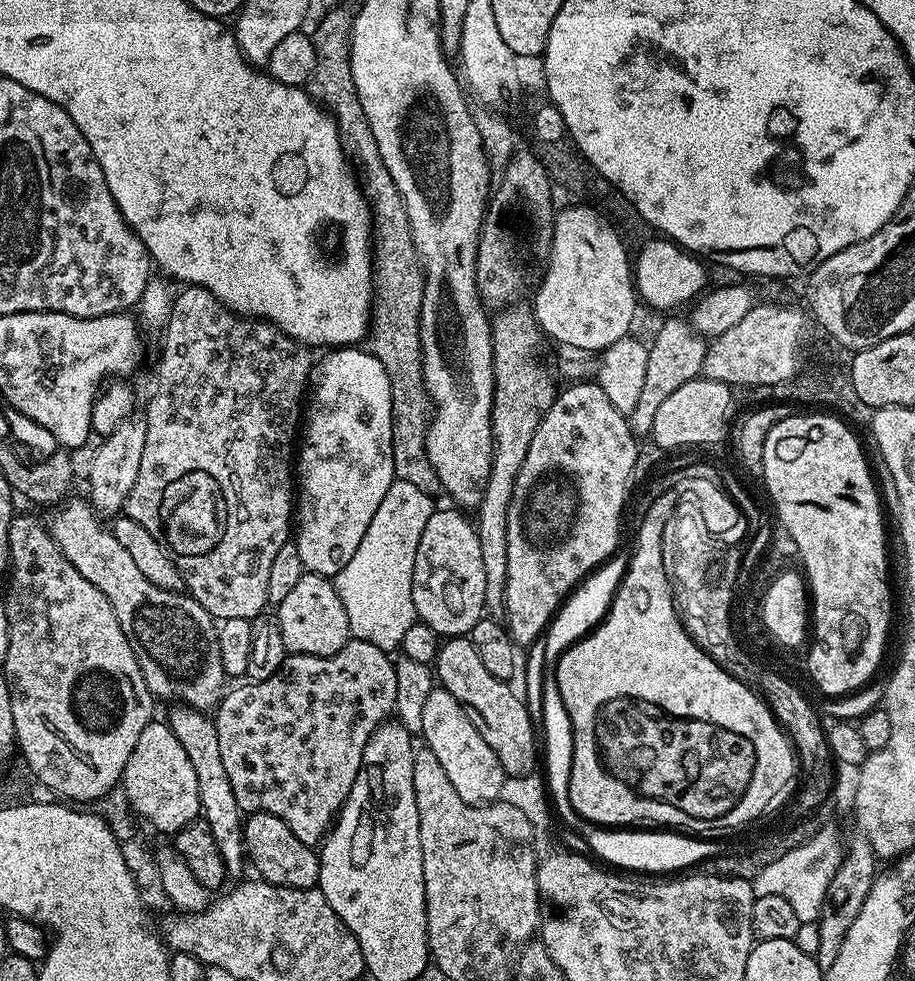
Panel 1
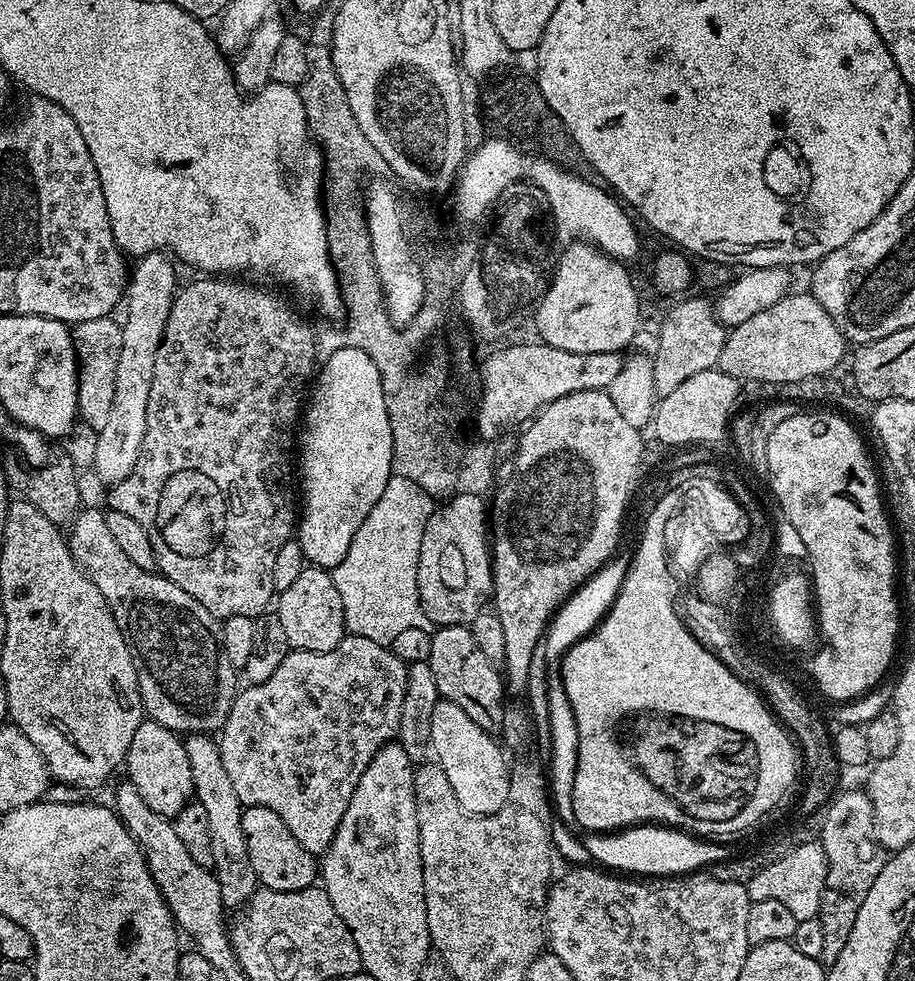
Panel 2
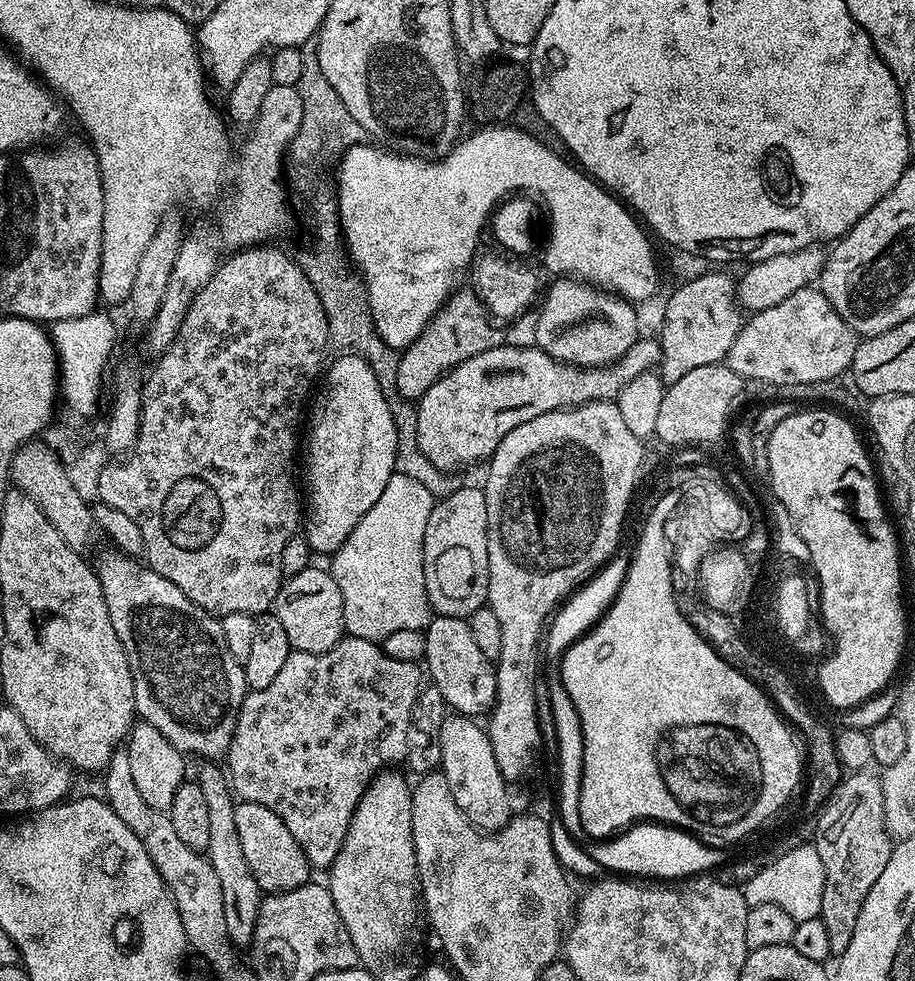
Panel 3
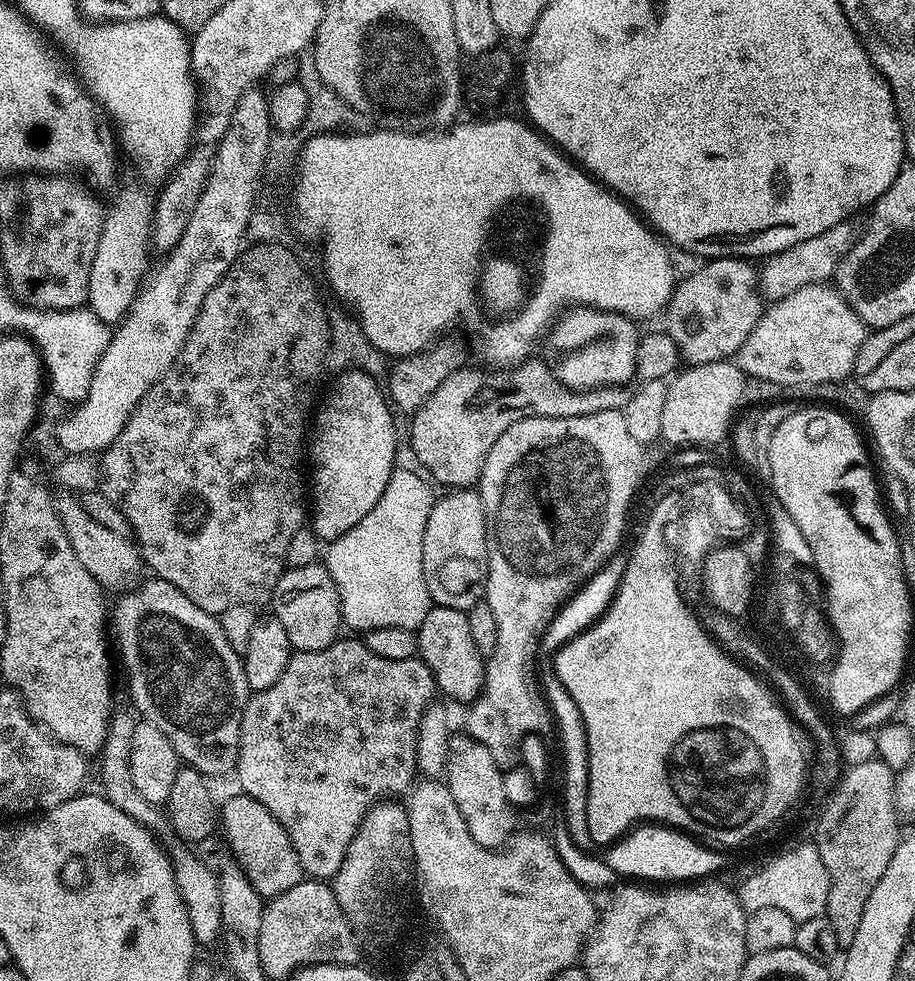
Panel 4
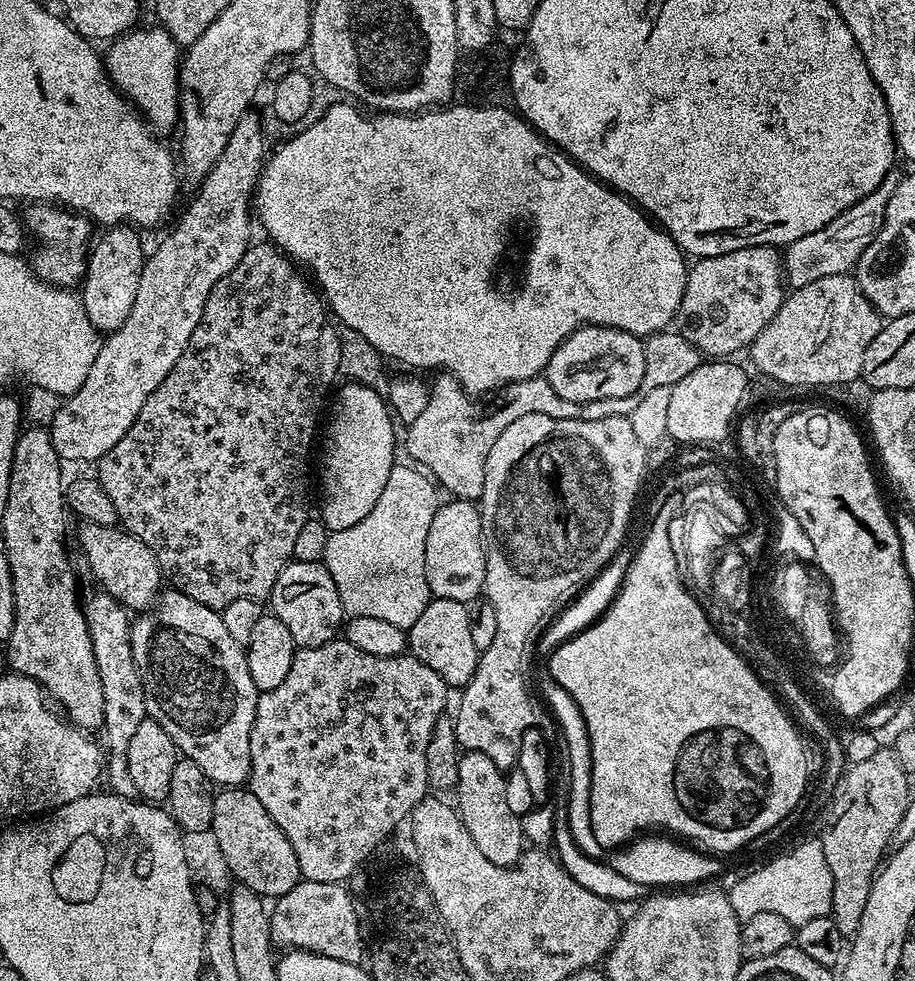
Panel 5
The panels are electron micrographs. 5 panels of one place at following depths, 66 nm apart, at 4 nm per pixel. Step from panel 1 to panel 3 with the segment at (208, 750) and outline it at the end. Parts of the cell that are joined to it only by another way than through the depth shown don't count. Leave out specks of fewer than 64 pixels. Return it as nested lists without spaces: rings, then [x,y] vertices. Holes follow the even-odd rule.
[[[204,762],[200,768],[198,783],[202,794],[206,797],[206,806],[210,817],[210,842],[206,853],[208,861],[218,873],[218,883],[222,886],[222,903],[226,930],[230,933],[230,942],[237,950],[244,950],[252,943],[254,926],[258,922],[258,910],[262,893],[258,882],[254,882],[254,874],[250,874],[250,865],[242,854],[242,842],[238,842],[238,830],[234,827],[234,793],[225,769],[219,763]]]

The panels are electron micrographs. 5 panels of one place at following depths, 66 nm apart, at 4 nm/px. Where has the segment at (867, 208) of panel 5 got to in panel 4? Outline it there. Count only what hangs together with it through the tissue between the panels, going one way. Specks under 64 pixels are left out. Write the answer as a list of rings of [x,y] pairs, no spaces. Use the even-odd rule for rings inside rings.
[[[845,222],[826,230],[822,234],[814,234],[814,238],[806,238],[806,242],[798,242],[781,252],[775,252],[763,261],[759,269],[759,289],[765,301],[771,302],[786,298],[786,294],[794,294],[794,290],[802,290],[802,286],[823,284],[831,281],[836,274],[836,267],[850,251],[858,239],[858,228],[855,223]]]

